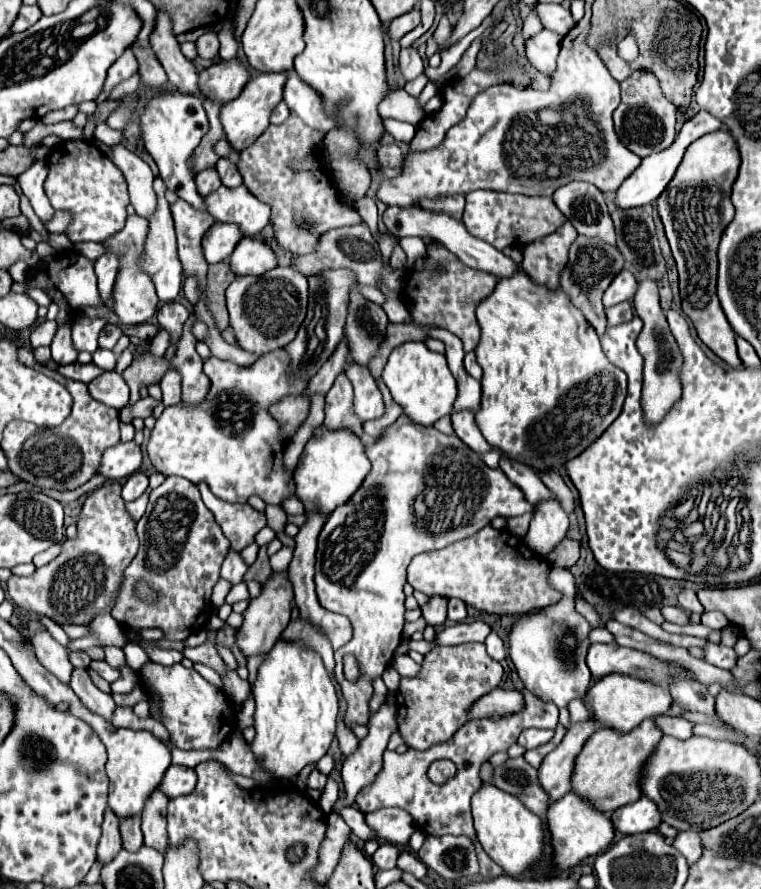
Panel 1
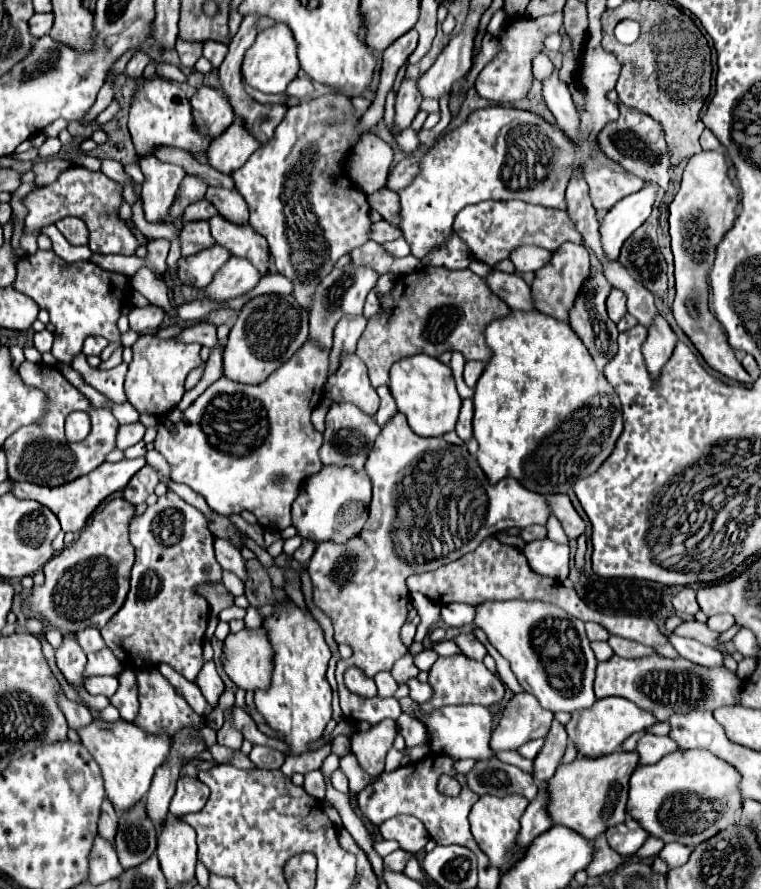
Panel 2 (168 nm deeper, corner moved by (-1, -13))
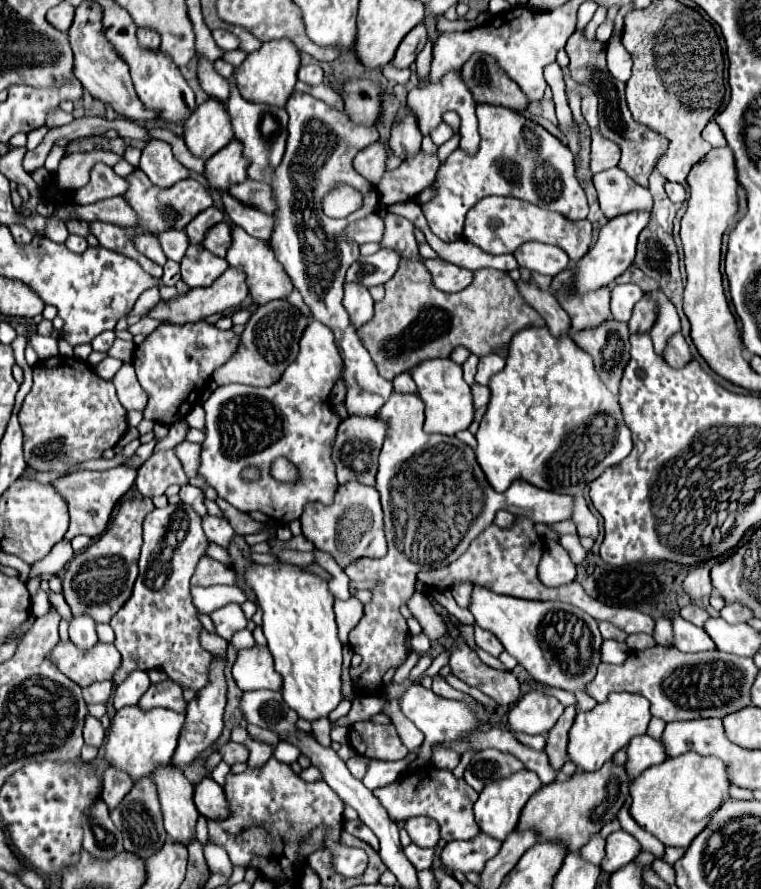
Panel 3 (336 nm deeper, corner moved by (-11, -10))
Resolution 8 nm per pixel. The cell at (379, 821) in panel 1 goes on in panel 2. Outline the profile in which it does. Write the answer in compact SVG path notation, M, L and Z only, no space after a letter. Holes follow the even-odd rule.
M413 816L389 818L379 826L379 830L381 830L383 838L397 840L401 850L407 850L411 854L417 854L429 842L429 834L427 834L423 822L419 822Z

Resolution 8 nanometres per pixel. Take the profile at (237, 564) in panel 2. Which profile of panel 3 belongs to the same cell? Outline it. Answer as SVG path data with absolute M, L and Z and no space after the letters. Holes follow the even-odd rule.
M211 515L203 517L203 531L211 543L221 545L223 549L229 549L235 537L235 529L229 525L229 521Z

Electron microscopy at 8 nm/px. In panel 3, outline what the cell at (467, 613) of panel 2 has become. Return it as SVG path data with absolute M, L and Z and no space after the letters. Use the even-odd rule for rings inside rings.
M461 583L461 585L453 585L451 587L451 593L453 593L453 597L455 597L455 601L457 601L457 605L461 609L469 607L469 603L471 603L471 591L473 591L473 587L469 583Z

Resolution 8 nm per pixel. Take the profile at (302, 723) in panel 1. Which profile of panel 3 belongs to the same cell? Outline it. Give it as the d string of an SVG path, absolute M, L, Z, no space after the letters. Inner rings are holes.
M279 563L277 567L269 565L253 565L247 573L247 583L257 595L257 605L263 609L263 633L267 639L267 647L275 659L275 671L283 677L283 701L297 711L297 715L309 723L327 717L343 699L341 695L341 641L337 637L337 623L333 615L333 595L327 589L327 581L317 575L303 571L301 567L293 567L287 563Z

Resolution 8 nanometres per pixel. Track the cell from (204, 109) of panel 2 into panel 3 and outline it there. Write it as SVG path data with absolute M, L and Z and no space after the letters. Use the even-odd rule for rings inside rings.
M207 99L183 125L183 135L189 151L201 159L209 159L233 139L229 113L219 99Z

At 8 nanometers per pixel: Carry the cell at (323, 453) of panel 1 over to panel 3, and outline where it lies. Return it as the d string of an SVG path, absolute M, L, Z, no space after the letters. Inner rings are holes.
M363 483L339 485L331 505L307 503L301 515L301 527L303 535L313 541L317 549L331 553L341 567L359 557L383 557L387 553L379 493L375 487Z

